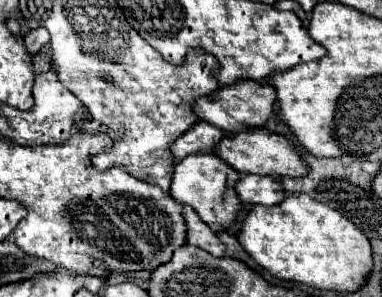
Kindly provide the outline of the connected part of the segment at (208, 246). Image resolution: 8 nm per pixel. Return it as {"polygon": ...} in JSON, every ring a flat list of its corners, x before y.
{"polygon":[[190,206,184,208,184,218,188,222,188,244,200,246,206,252,210,252,212,256,222,256,224,254,226,248,220,242,220,238,216,236,216,232,208,224,204,224,200,220,200,216]]}

